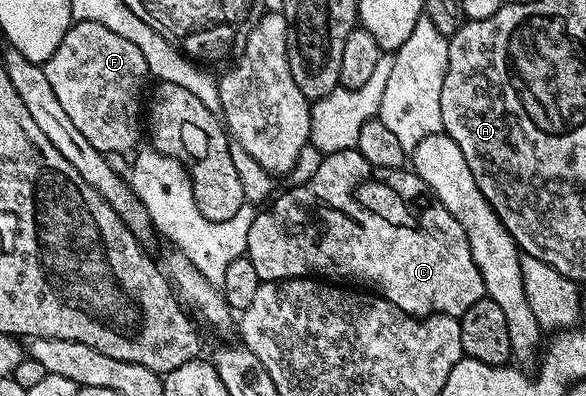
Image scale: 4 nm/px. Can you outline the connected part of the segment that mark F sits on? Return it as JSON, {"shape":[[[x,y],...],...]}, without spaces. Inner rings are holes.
{"shape":[[[73,21],[62,44],[58,44],[54,56],[43,67],[66,116],[101,154],[119,156],[126,148],[141,145],[142,111],[150,75],[146,56],[130,40],[102,24]]]}

